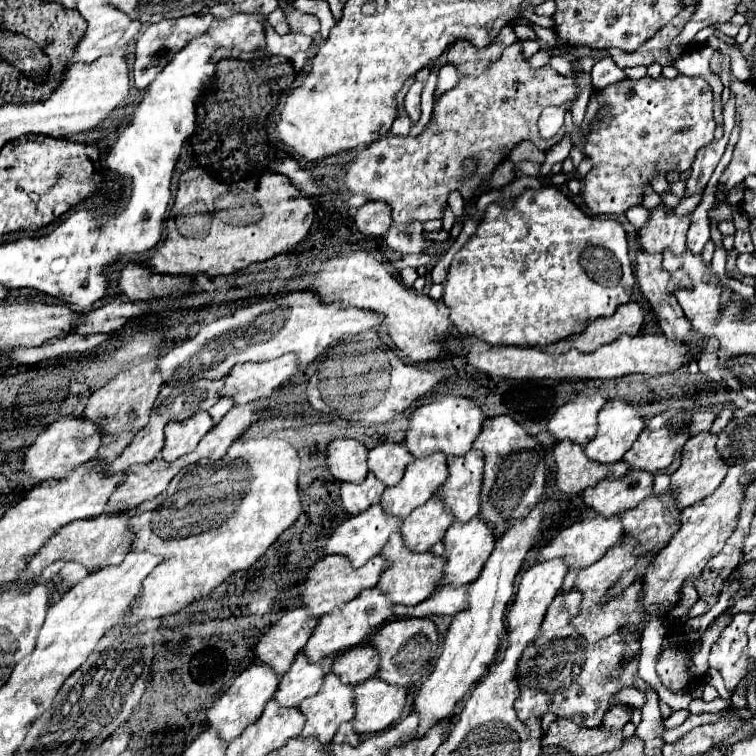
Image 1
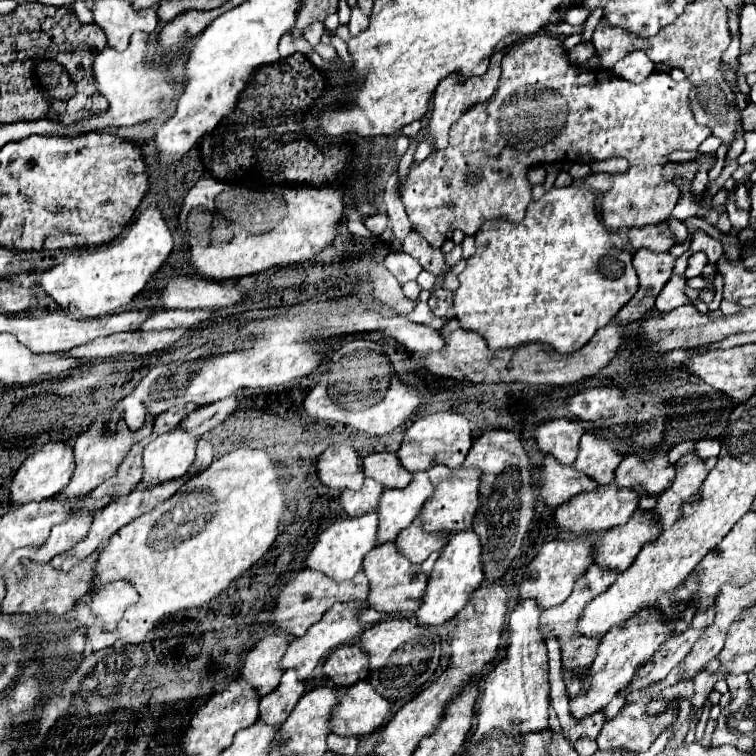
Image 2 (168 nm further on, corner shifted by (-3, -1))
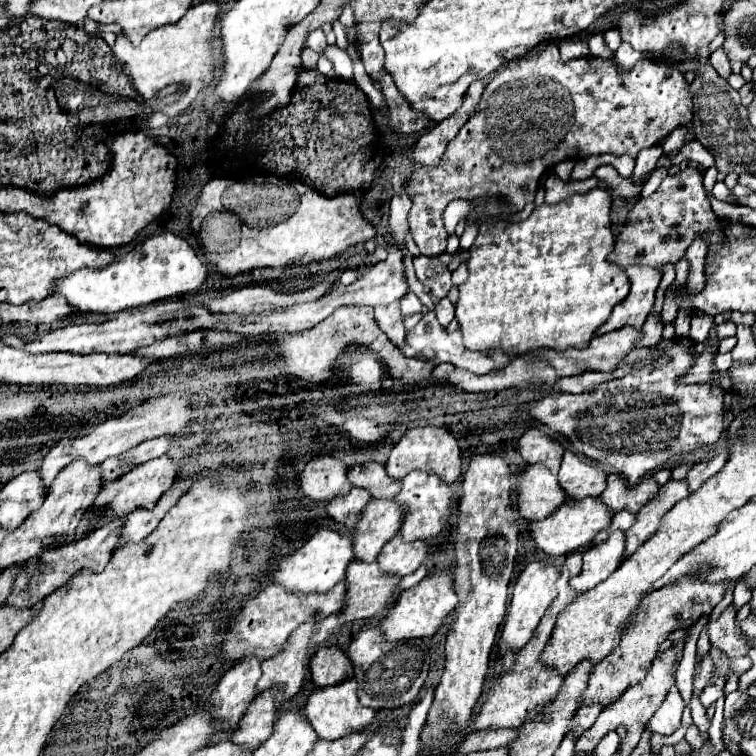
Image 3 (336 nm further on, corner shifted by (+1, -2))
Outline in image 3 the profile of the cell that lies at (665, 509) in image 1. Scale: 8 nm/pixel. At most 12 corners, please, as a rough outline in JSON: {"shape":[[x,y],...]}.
{"shape":[[624,531],[584,551],[570,581],[584,593],[612,575],[624,559]]}

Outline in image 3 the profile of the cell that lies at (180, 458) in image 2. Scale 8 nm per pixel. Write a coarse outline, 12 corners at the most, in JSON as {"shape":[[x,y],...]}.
{"shape":[[170,455],[106,483],[94,503],[110,517],[152,509],[176,481]]}

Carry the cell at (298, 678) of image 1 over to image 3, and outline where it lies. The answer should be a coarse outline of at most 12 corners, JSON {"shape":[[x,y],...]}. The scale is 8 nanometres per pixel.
{"shape":[[282,687],[258,695],[234,743],[256,749],[272,735]]}

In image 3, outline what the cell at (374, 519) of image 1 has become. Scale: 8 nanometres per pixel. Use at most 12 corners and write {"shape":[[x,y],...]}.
{"shape":[[324,527],[280,561],[294,593],[330,591],[354,559],[352,533]]}

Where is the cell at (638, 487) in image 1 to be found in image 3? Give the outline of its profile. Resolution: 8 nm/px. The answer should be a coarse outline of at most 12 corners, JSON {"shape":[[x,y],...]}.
{"shape":[[600,497],[568,499],[530,525],[548,555],[588,547],[614,513]]}

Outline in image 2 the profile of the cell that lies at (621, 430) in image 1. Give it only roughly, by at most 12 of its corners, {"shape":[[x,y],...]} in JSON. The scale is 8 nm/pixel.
{"shape":[[586,432],[574,468],[610,484],[622,454],[610,438]]}

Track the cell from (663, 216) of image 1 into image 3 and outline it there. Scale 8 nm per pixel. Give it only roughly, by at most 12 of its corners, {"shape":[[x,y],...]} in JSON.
{"shape":[[630,265],[632,285],[596,335],[624,325],[644,325],[654,305],[662,273],[648,265]]}

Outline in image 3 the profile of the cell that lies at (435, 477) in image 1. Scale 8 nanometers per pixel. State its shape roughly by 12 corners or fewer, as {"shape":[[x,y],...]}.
{"shape":[[370,499],[354,529],[354,555],[374,561],[406,511]]}

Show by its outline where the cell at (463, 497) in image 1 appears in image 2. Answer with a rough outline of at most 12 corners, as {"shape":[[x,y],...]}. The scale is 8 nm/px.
{"shape":[[434,466],[426,532],[458,532],[478,510],[476,468]]}

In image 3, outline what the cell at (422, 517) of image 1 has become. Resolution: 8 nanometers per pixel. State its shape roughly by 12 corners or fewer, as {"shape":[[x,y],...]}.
{"shape":[[398,533],[378,555],[382,571],[414,573],[426,559],[424,541]]}

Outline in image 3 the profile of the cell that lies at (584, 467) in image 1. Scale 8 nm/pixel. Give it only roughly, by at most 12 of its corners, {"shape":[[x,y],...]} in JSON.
{"shape":[[530,465],[516,483],[518,511],[546,519],[566,499],[556,475]]}

